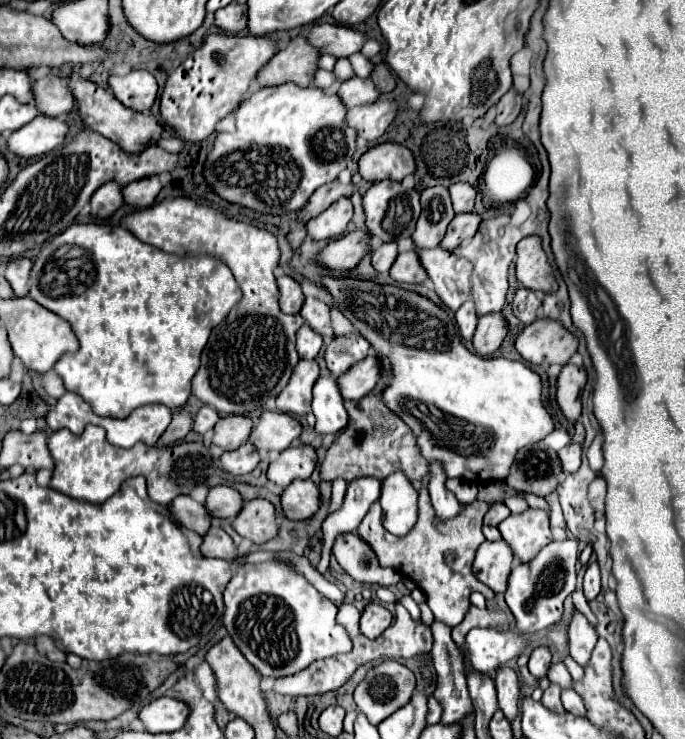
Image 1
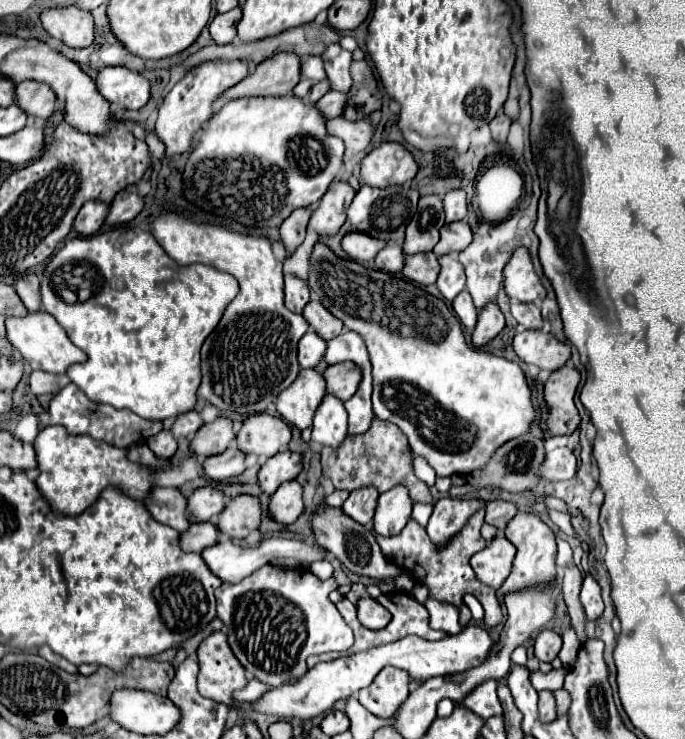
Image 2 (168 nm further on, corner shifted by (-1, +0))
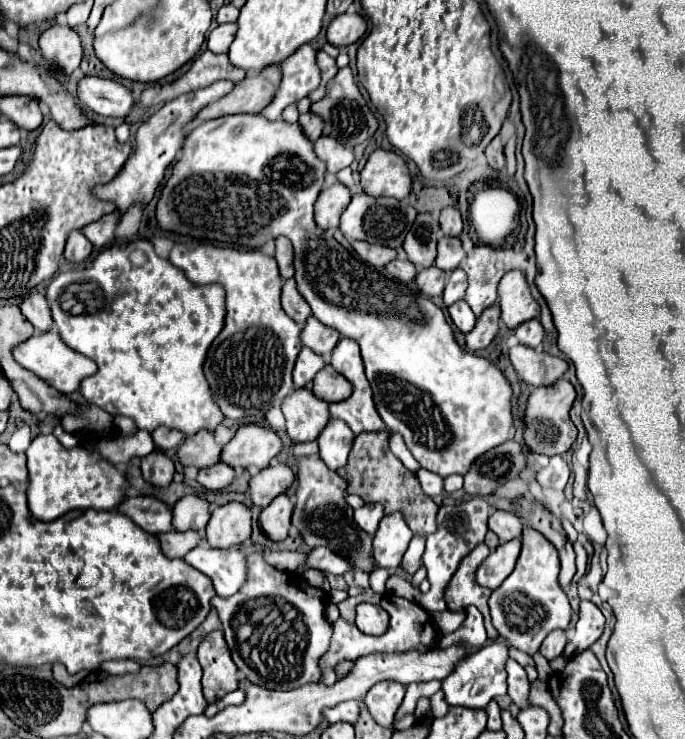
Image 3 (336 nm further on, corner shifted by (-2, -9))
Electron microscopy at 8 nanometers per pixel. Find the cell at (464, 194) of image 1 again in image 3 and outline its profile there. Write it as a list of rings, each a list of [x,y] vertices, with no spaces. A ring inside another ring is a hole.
[[[446,207],[440,213],[440,229],[446,237],[458,237],[462,233],[462,217],[454,207]]]

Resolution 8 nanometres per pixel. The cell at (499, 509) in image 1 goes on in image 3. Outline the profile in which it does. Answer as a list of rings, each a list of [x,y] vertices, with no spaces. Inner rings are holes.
[[[494,511],[488,519],[488,527],[498,535],[500,543],[512,541],[522,535],[522,521],[516,519],[516,515],[510,511]]]

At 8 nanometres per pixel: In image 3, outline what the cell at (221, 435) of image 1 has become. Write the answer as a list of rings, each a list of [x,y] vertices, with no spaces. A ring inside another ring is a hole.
[[[198,431],[196,435],[190,435],[184,439],[184,443],[176,451],[176,459],[180,465],[194,465],[198,469],[210,467],[220,461],[222,447],[214,441],[214,433],[210,431]]]

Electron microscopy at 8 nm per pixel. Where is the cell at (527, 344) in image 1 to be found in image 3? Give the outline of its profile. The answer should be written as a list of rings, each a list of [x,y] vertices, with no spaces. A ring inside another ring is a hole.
[[[516,345],[510,349],[510,361],[520,379],[532,387],[554,385],[568,369],[568,363],[560,357],[552,357],[538,349]]]

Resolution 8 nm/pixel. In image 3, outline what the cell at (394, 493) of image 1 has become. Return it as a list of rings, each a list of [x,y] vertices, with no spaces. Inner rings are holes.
[[[400,513],[386,515],[380,521],[380,527],[374,535],[372,545],[372,557],[378,567],[392,567],[396,569],[402,561],[404,551],[408,549],[408,543],[412,539],[410,527],[404,523],[404,517]]]

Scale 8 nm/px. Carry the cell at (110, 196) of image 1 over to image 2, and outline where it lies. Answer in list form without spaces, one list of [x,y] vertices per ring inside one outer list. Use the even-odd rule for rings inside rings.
[[[101,200],[85,202],[75,218],[75,230],[83,236],[93,236],[95,232],[99,232],[103,228],[107,210],[109,210],[107,202],[101,202]]]

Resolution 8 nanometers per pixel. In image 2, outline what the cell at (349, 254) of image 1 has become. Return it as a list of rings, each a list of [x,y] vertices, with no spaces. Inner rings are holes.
[[[349,232],[341,240],[341,248],[347,252],[347,256],[359,264],[371,262],[383,246],[385,246],[383,240],[377,240],[359,232]]]

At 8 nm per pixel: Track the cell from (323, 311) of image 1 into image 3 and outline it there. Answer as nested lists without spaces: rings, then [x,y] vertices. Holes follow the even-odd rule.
[[[310,317],[302,329],[302,345],[310,347],[314,353],[318,355],[330,355],[332,349],[336,347],[338,339],[340,339],[340,333],[336,329],[330,329],[326,325],[322,325],[320,321],[316,321],[314,317]]]

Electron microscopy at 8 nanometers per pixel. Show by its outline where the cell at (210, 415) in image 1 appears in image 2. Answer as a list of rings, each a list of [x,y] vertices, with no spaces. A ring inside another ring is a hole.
[[[191,410],[191,412],[181,414],[181,416],[177,418],[177,422],[173,424],[171,432],[173,432],[177,438],[179,438],[179,436],[189,436],[189,434],[195,434],[195,432],[199,430],[199,426],[203,426],[203,424],[205,424],[205,422],[203,422],[201,414],[195,412],[195,410]]]

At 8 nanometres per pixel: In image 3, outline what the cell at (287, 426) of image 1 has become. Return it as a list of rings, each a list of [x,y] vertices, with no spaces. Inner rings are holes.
[[[242,425],[236,435],[224,445],[220,461],[230,467],[248,469],[250,465],[264,469],[282,449],[280,437],[260,425]]]

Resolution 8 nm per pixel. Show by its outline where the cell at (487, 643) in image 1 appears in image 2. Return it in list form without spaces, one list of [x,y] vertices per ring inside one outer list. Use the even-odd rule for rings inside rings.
[[[469,624],[455,636],[447,636],[437,642],[429,642],[423,638],[407,636],[399,642],[391,642],[387,646],[371,648],[363,654],[351,654],[333,662],[315,664],[303,678],[299,678],[297,684],[273,688],[267,692],[261,700],[253,702],[253,708],[265,714],[279,714],[281,718],[315,718],[317,714],[323,714],[333,708],[333,704],[341,698],[349,698],[351,694],[357,694],[361,688],[369,686],[373,678],[383,670],[385,666],[395,666],[405,672],[409,672],[411,678],[427,680],[431,676],[447,676],[447,674],[459,674],[465,670],[471,670],[487,660],[491,654],[495,642],[491,640],[489,632],[477,624]]]

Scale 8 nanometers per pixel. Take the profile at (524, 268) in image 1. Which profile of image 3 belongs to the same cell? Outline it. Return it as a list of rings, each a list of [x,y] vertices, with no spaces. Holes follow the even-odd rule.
[[[508,271],[498,283],[498,297],[502,309],[502,321],[508,329],[516,329],[520,323],[540,315],[540,305],[530,295],[530,287],[522,271]]]

